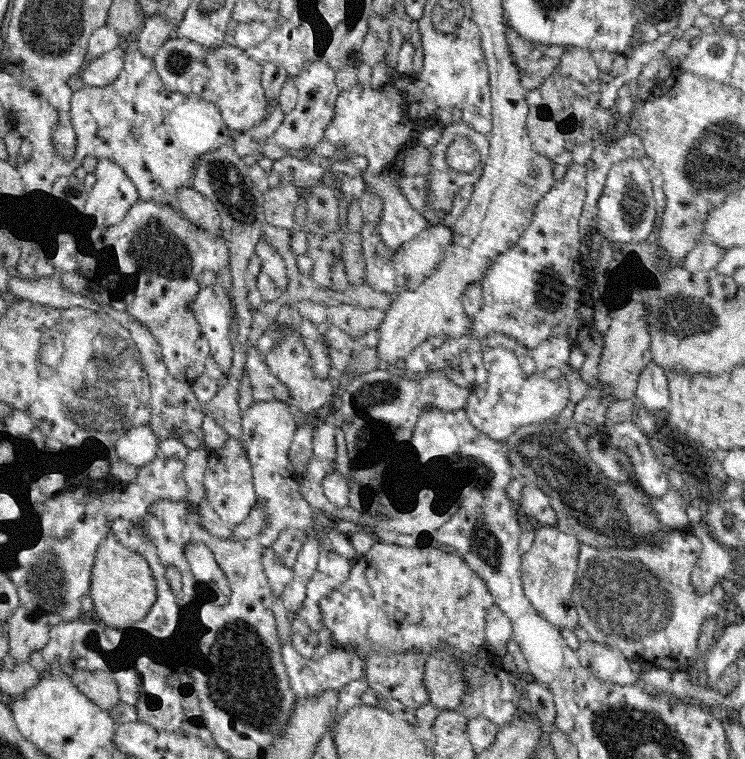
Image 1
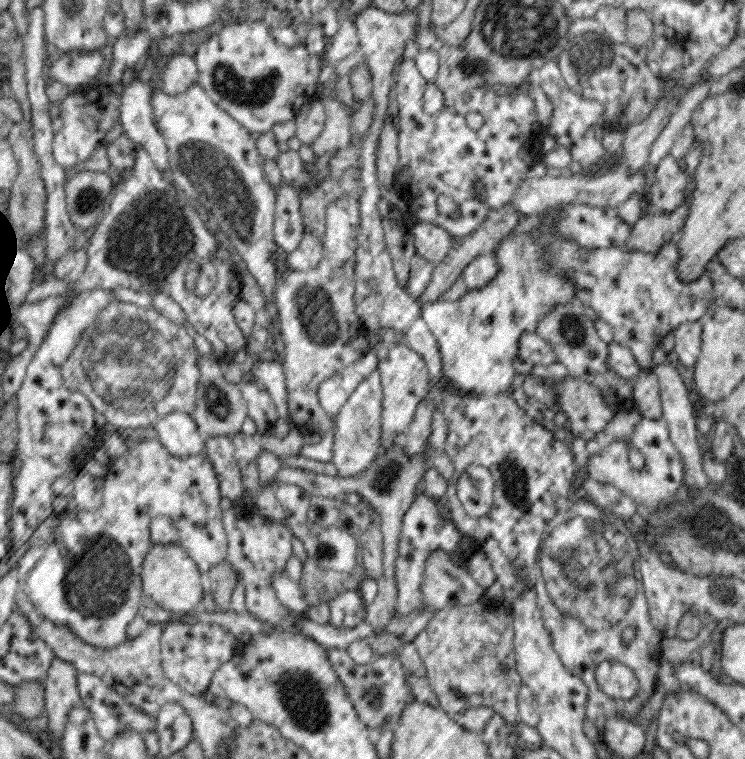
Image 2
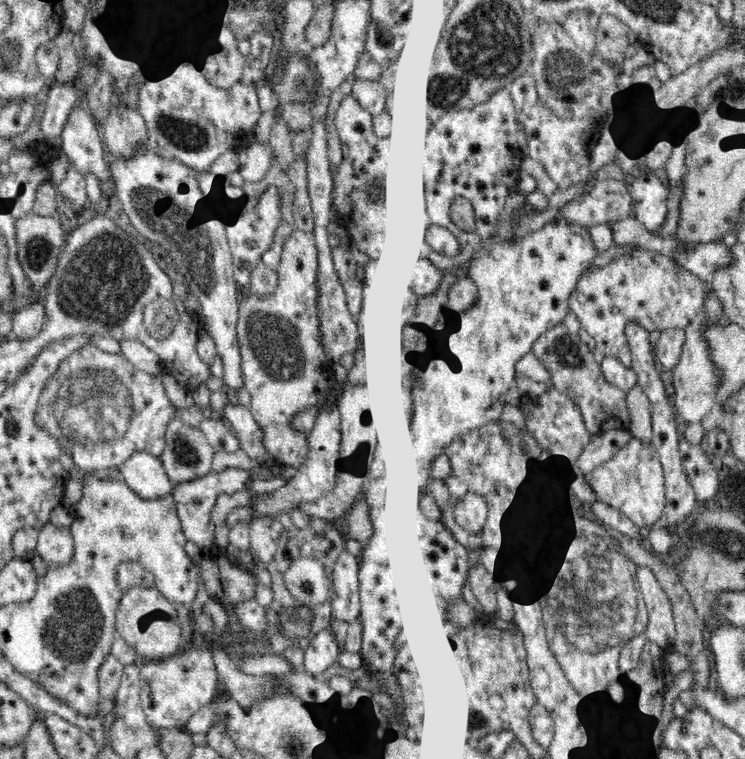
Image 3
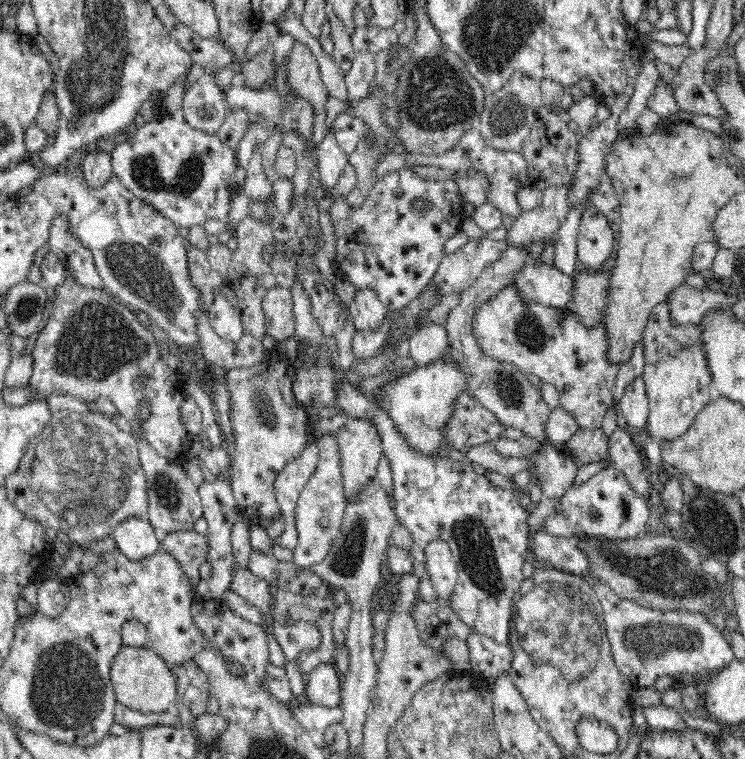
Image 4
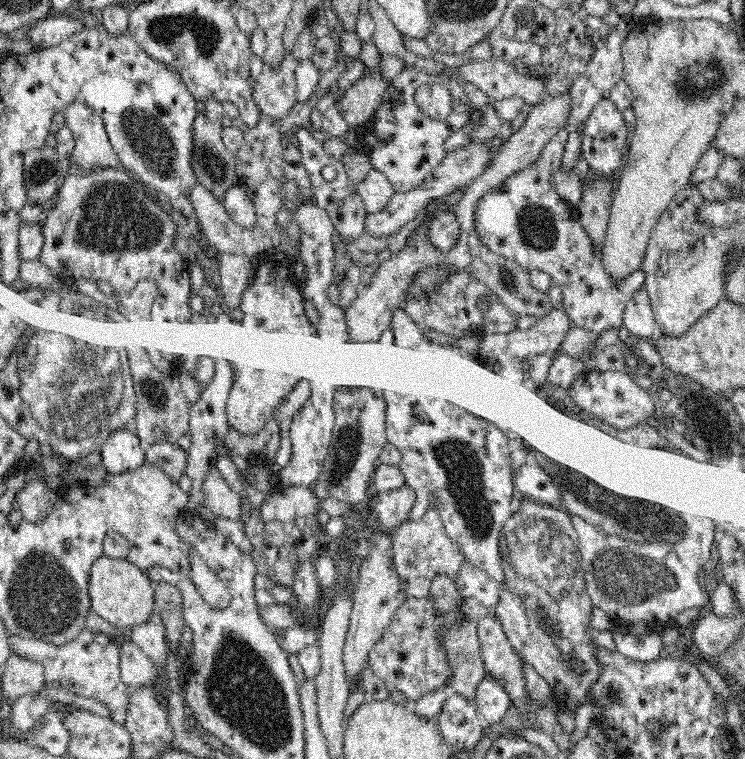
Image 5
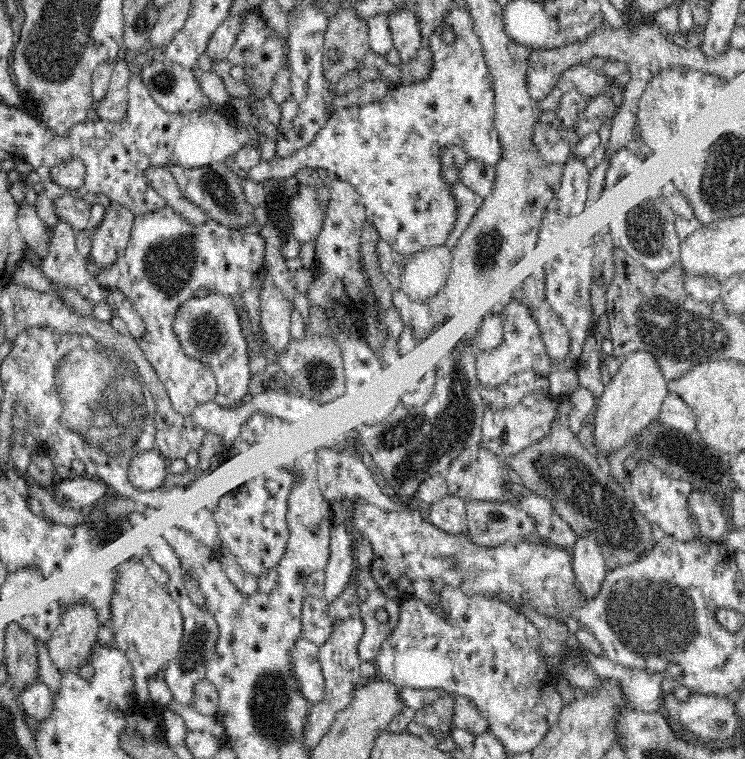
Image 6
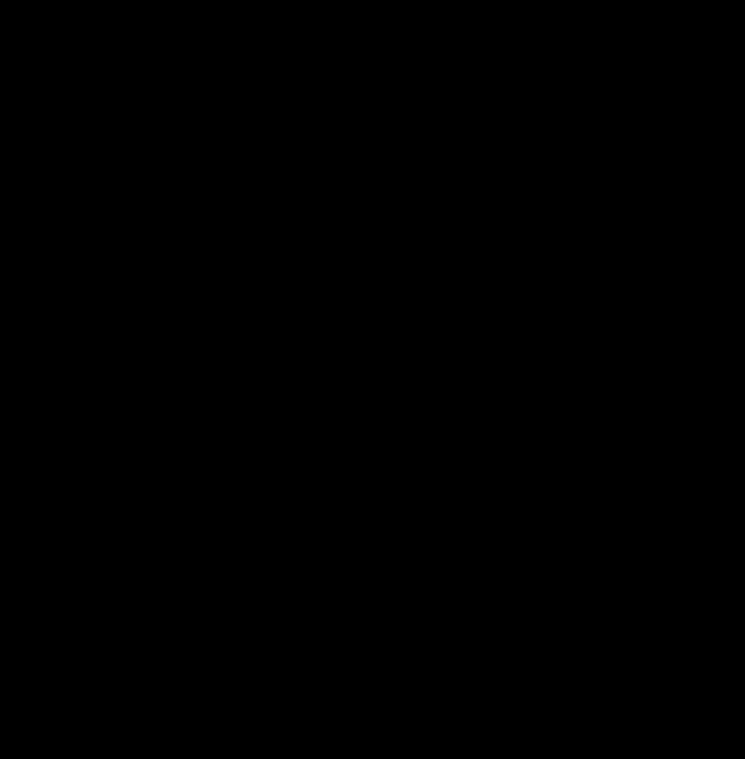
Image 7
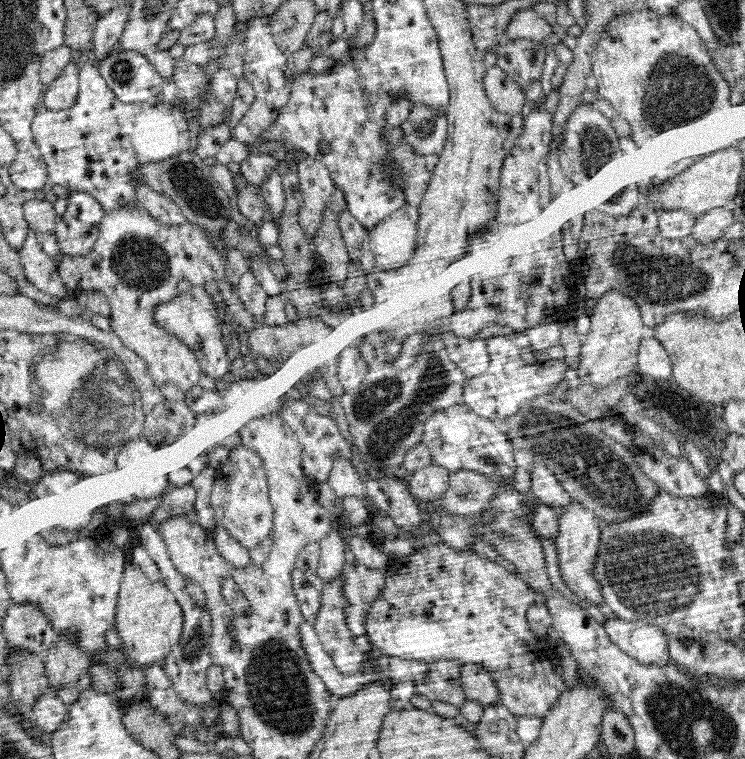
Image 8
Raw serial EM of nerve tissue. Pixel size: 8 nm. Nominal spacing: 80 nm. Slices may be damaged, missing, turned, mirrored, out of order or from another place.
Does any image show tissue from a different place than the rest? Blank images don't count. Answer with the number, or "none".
none

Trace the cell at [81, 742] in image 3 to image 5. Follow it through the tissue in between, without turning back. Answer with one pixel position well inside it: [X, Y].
[96, 740]

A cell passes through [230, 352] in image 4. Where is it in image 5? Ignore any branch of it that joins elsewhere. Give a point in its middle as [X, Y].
[226, 237]

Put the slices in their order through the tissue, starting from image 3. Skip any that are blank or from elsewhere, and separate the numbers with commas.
3, 2, 4, 5, 1, 8, 6

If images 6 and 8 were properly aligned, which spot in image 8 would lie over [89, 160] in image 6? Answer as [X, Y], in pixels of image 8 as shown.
[49, 156]

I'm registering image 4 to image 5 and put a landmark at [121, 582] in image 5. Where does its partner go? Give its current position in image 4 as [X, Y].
[141, 668]

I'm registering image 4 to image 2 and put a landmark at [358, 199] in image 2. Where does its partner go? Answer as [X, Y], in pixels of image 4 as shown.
[290, 285]

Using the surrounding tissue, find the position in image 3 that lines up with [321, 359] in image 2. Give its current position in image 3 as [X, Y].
[284, 392]

